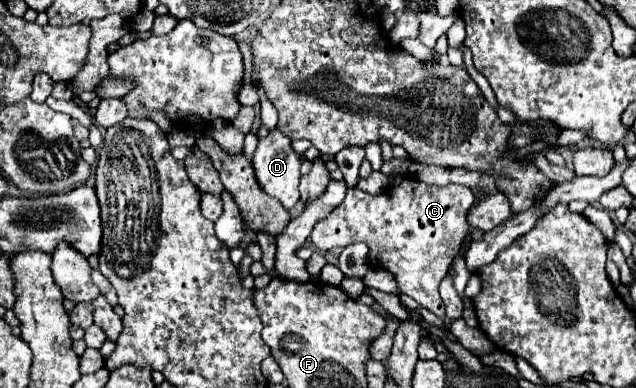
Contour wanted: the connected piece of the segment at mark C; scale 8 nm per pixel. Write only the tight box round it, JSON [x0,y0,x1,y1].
[311,177,475,321]

